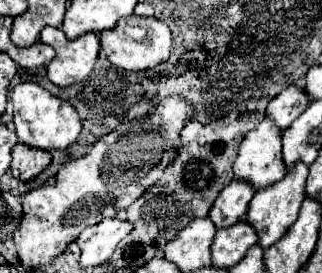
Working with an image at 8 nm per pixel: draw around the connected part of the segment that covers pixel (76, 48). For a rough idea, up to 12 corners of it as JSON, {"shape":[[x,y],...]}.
{"shape":[[46,27],[40,39],[56,51],[48,79],[70,87],[92,73],[98,35],[70,41]]}

